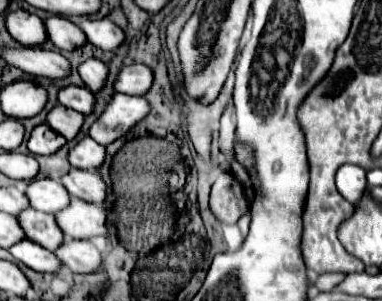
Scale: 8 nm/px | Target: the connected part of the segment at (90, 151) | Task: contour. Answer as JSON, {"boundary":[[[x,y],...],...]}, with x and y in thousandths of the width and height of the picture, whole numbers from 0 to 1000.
{"boundary":[[[220,452],[215,465],[199,472],[194,492],[178,505],[178,538],[194,558],[220,558],[220,565],[257,565],[257,551],[272,538],[272,485],[241,465],[236,452]]]}

